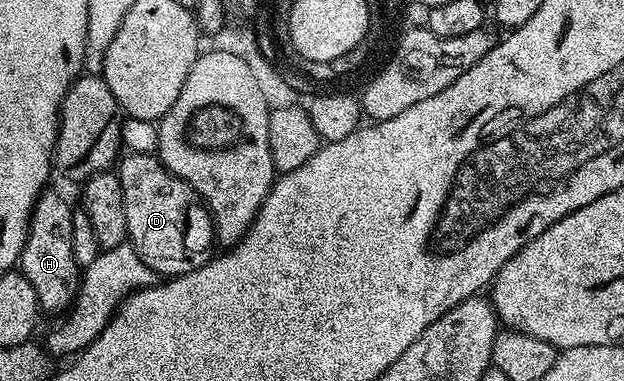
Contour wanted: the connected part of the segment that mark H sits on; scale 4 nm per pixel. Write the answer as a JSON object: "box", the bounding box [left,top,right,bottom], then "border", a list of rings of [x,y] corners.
{"box":[19,194,79,316],"border":[[[40,194],[29,221],[29,235],[21,253],[19,269],[31,280],[31,288],[37,293],[37,304],[42,311],[52,316],[60,315],[73,305],[77,294],[79,267],[75,252],[71,252],[71,228],[73,227],[72,205],[65,203],[61,194]]]}

